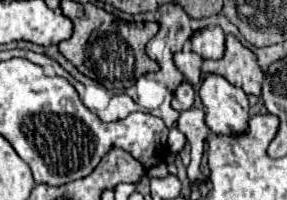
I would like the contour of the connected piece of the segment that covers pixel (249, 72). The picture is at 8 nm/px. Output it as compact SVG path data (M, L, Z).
M233 35L225 37L225 55L219 61L203 61L201 71L205 75L217 73L231 85L241 87L245 93L261 95L265 75L257 63L257 55Z

